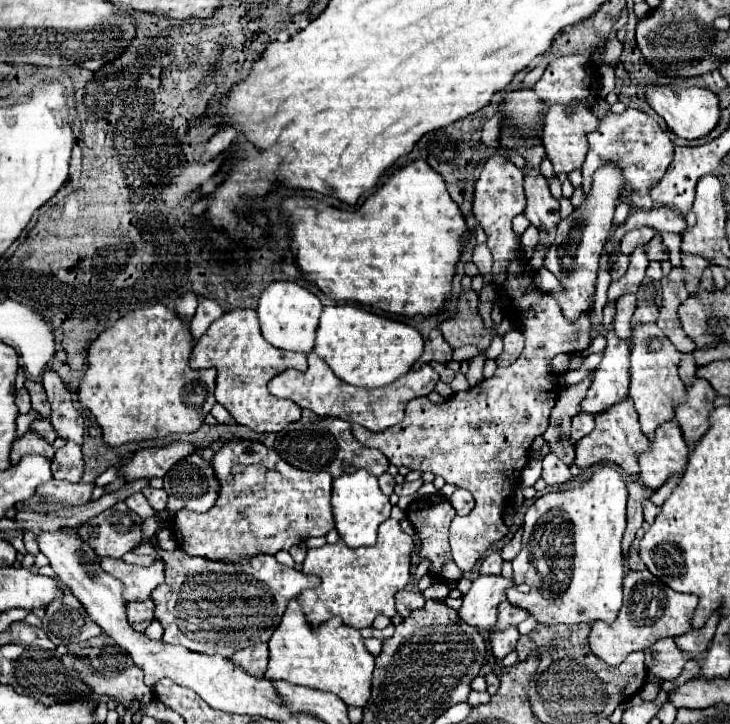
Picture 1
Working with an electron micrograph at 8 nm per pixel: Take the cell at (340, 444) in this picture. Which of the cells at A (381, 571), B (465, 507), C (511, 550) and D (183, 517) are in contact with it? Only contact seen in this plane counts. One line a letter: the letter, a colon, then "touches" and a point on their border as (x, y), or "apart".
A: apart
B: apart
C: apart
D: touches (298, 467)

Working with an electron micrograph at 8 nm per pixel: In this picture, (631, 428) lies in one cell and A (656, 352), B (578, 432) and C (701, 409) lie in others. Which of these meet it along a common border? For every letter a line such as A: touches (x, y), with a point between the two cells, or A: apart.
A: touches (638, 419)
B: touches (589, 432)
C: apart

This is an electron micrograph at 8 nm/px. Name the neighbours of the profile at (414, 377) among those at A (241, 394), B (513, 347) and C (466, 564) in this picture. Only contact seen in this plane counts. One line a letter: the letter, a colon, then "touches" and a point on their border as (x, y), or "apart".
A: touches (281, 372)
B: apart
C: touches (395, 424)

